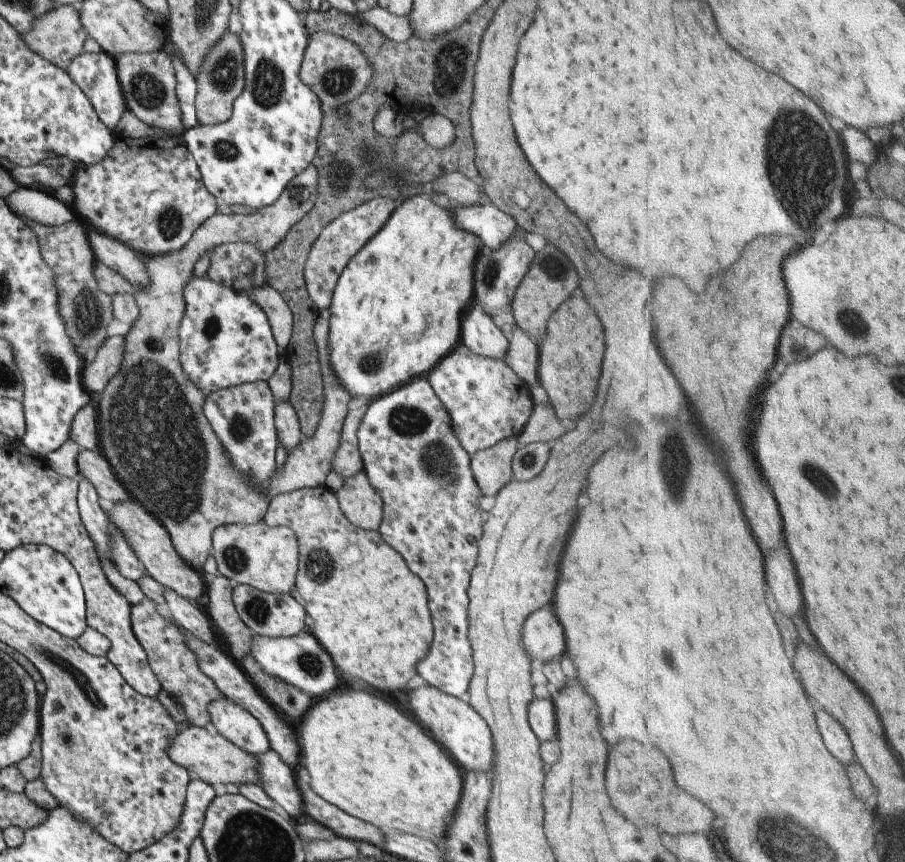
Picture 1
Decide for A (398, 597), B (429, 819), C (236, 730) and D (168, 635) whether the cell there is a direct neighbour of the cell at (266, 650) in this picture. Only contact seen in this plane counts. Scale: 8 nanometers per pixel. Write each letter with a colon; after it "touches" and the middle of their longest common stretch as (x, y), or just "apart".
A: touches (325, 650)
B: touches (324, 695)
C: apart
D: apart

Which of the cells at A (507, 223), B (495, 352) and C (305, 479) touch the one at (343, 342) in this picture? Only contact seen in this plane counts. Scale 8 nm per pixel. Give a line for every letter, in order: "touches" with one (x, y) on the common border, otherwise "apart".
A: touches (458, 226)
B: touches (459, 324)
C: touches (329, 359)

